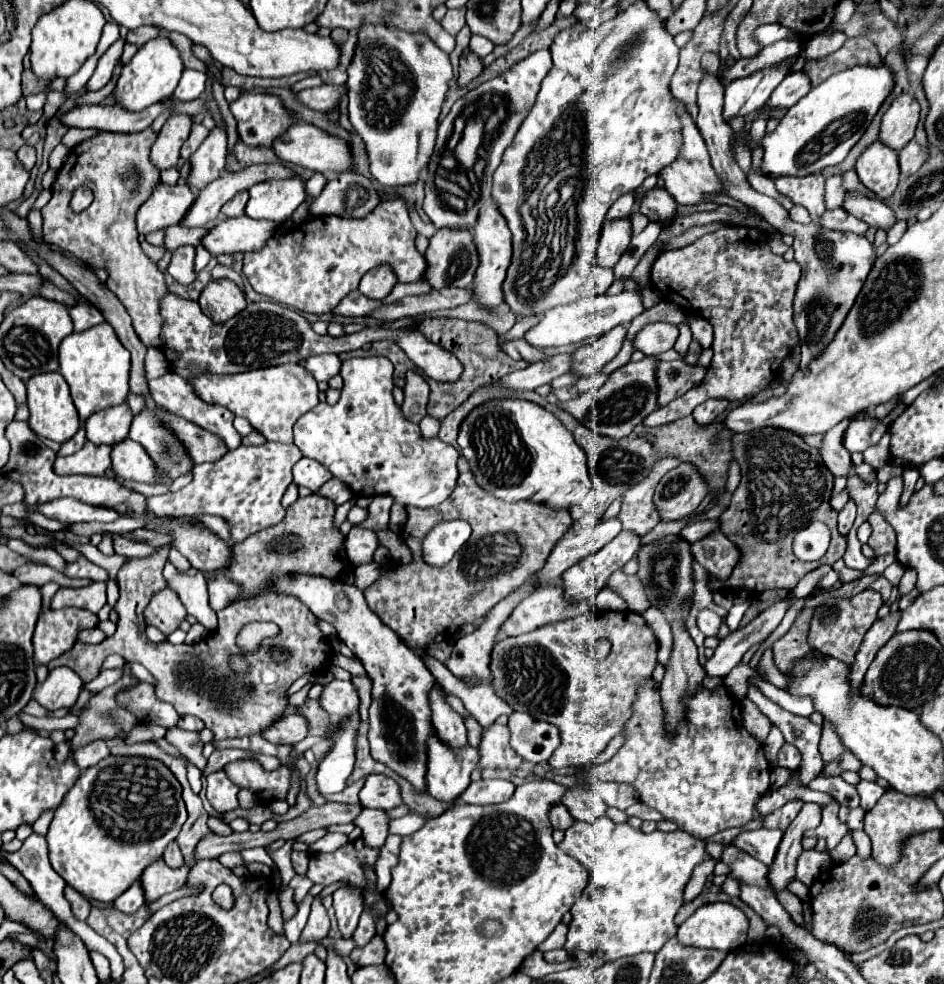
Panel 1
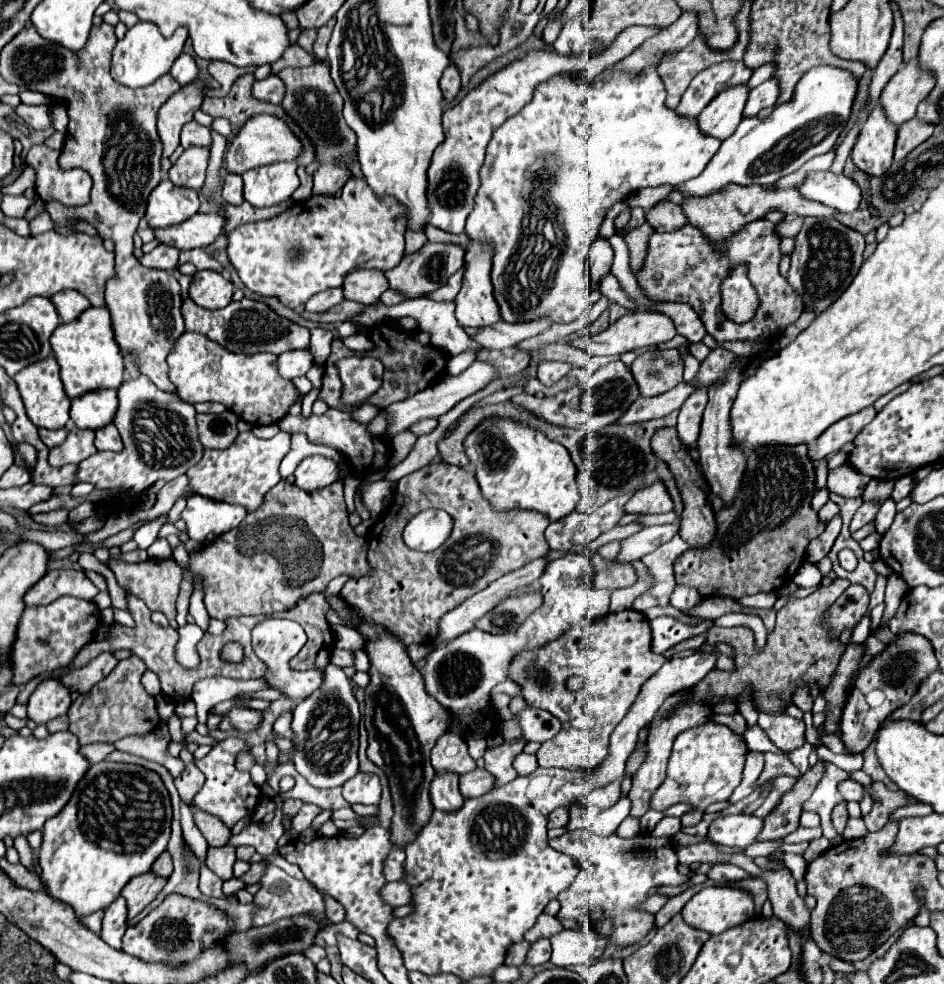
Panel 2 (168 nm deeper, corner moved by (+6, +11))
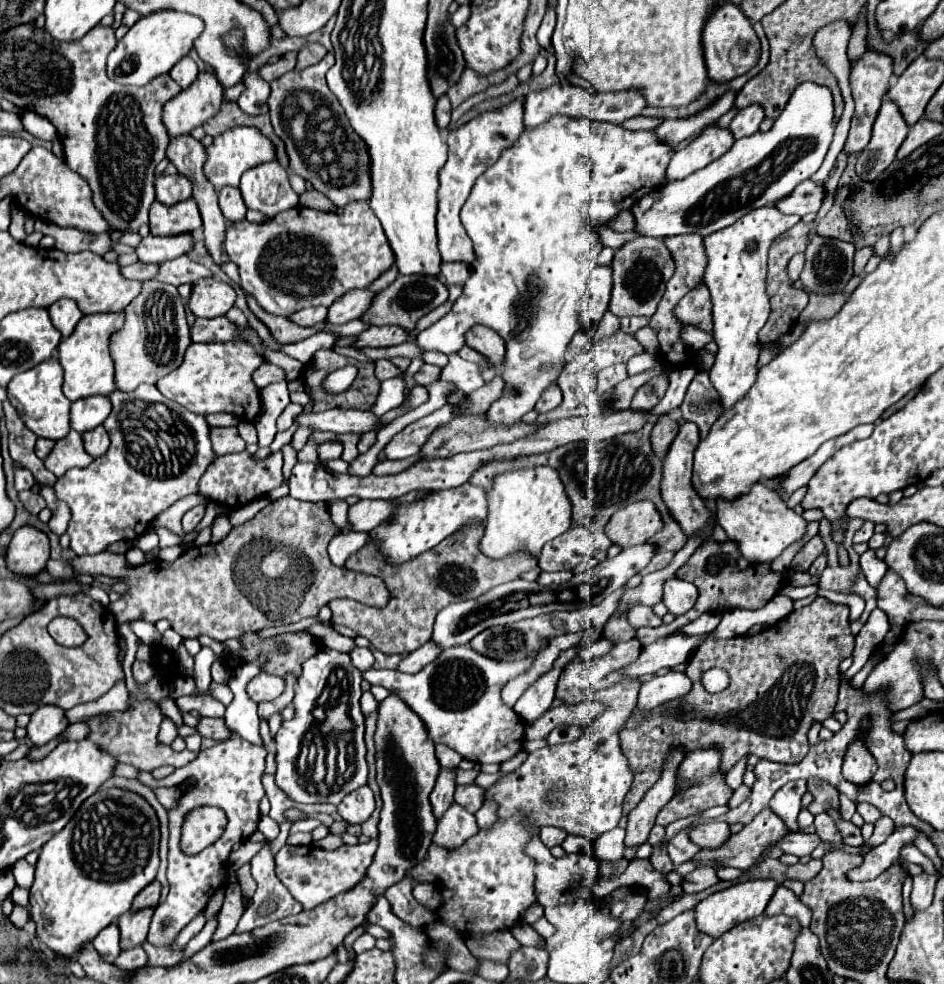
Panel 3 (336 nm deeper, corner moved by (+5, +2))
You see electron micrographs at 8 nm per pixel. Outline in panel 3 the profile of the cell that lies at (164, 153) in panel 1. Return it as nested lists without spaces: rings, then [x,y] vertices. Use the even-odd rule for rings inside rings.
[[[199,71],[197,79],[177,97],[167,101],[163,123],[171,137],[191,133],[191,129],[209,121],[221,107],[223,87],[211,71]]]

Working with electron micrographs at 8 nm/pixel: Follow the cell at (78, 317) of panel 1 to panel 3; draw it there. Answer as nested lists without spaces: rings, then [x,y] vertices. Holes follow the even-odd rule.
[[[59,299],[59,301],[55,301],[49,307],[49,317],[51,317],[51,323],[55,325],[55,329],[63,337],[69,337],[69,333],[75,329],[75,325],[83,317],[83,313],[75,305],[75,301],[71,301],[71,299]]]

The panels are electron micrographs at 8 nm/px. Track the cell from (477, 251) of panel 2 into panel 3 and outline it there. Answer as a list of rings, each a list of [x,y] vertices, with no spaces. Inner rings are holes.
[[[481,325],[479,329],[471,329],[471,333],[467,333],[467,345],[481,353],[491,367],[499,367],[505,359],[505,345],[501,337],[491,333],[491,329],[483,329]]]

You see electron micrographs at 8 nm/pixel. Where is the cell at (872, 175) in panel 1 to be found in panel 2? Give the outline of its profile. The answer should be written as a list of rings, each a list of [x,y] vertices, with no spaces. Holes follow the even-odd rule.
[[[876,106],[864,128],[860,130],[858,142],[850,152],[852,162],[870,176],[882,176],[890,164],[894,154],[896,142],[896,128],[886,120],[880,106]]]

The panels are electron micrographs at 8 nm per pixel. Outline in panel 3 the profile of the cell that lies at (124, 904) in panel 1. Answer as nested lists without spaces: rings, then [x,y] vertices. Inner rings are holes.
[[[109,925],[107,929],[103,929],[103,931],[99,933],[99,937],[95,937],[93,947],[95,947],[95,951],[101,955],[101,959],[103,959],[105,963],[113,963],[115,957],[121,953],[121,949],[119,949],[119,929],[117,929],[117,925]]]

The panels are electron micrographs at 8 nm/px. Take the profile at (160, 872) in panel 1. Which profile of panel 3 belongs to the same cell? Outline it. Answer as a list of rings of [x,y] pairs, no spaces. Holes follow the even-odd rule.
[[[141,909],[139,913],[125,913],[117,927],[121,931],[121,949],[133,949],[141,947],[147,939],[147,929],[151,923],[153,909]]]

